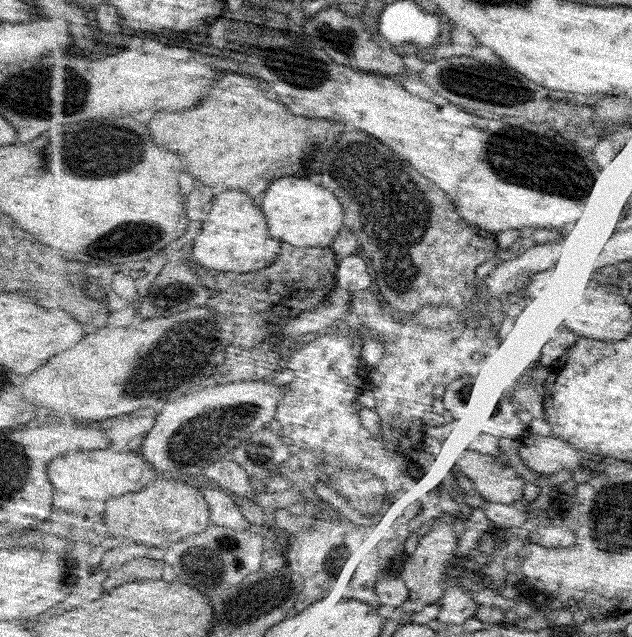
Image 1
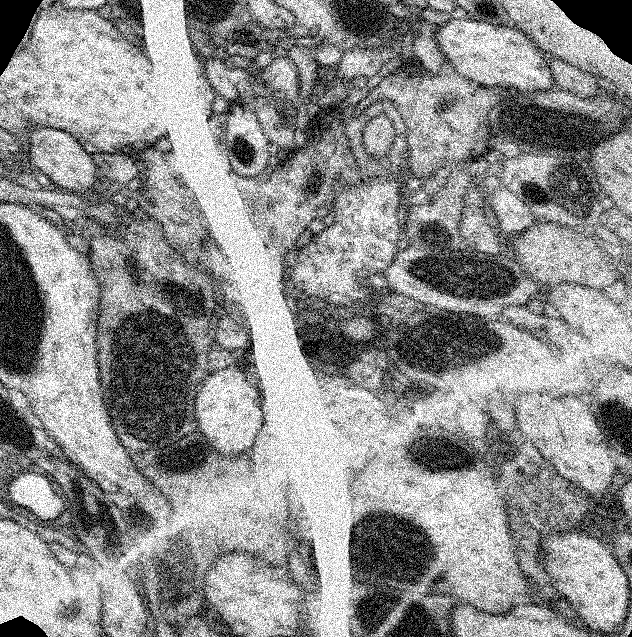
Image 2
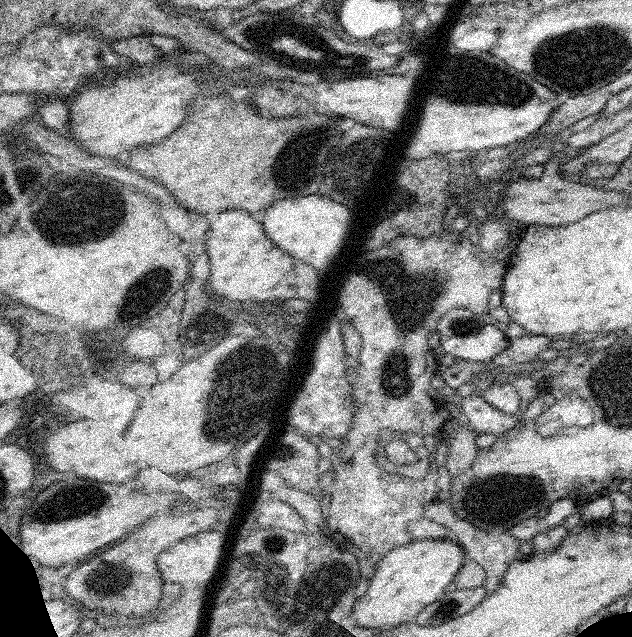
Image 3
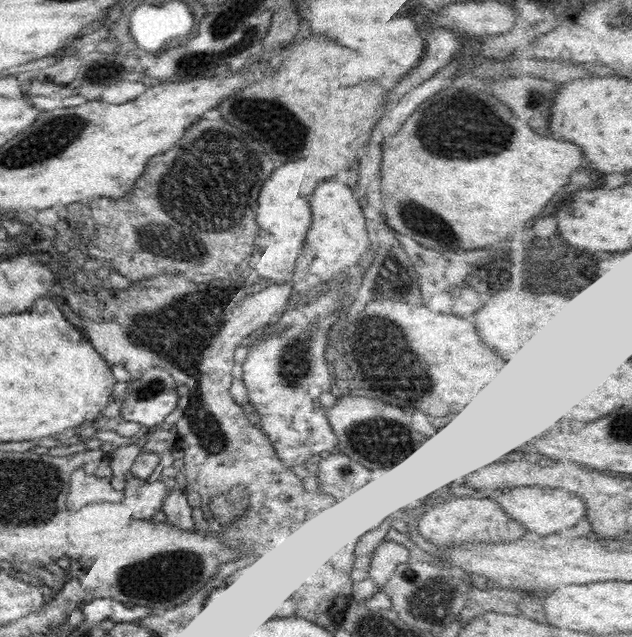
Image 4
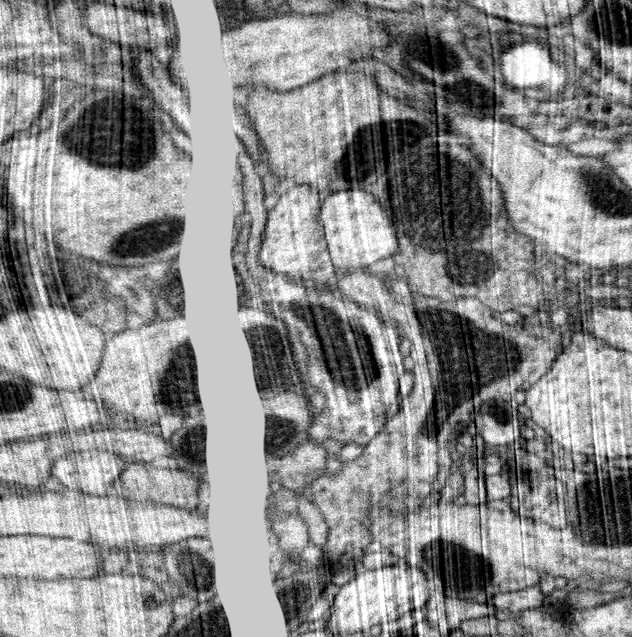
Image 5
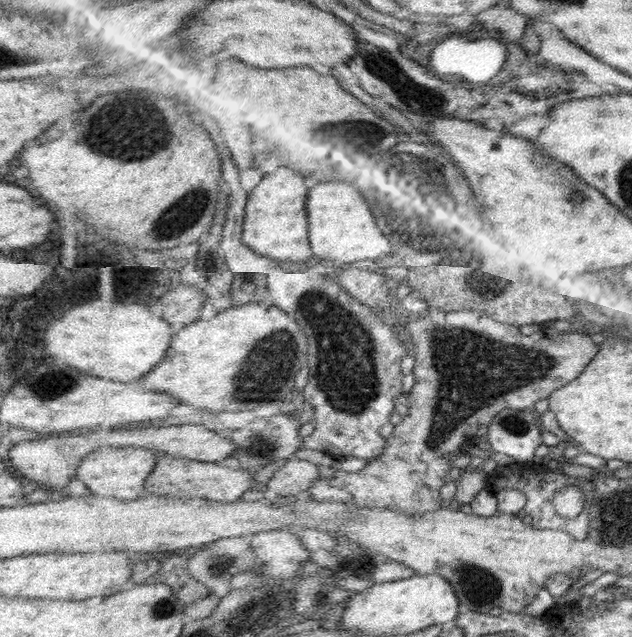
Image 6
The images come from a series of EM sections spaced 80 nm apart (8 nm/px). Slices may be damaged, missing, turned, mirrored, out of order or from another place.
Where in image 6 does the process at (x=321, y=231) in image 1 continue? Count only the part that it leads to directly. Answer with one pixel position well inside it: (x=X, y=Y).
(x=342, y=225)

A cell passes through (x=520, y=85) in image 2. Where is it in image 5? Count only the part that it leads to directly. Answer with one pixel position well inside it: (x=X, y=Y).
(x=368, y=598)

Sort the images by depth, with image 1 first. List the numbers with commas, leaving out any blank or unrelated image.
1, 2, 3, 4, 5, 6

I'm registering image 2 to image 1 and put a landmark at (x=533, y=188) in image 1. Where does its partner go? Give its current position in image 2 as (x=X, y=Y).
(x=32, y=269)

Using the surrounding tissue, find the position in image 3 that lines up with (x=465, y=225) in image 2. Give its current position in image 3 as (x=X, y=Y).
(x=277, y=476)

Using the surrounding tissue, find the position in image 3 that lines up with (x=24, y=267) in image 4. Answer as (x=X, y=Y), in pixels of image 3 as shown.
(x=541, y=193)

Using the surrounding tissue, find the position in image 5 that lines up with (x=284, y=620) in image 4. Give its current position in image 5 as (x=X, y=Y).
(x=379, y=572)

